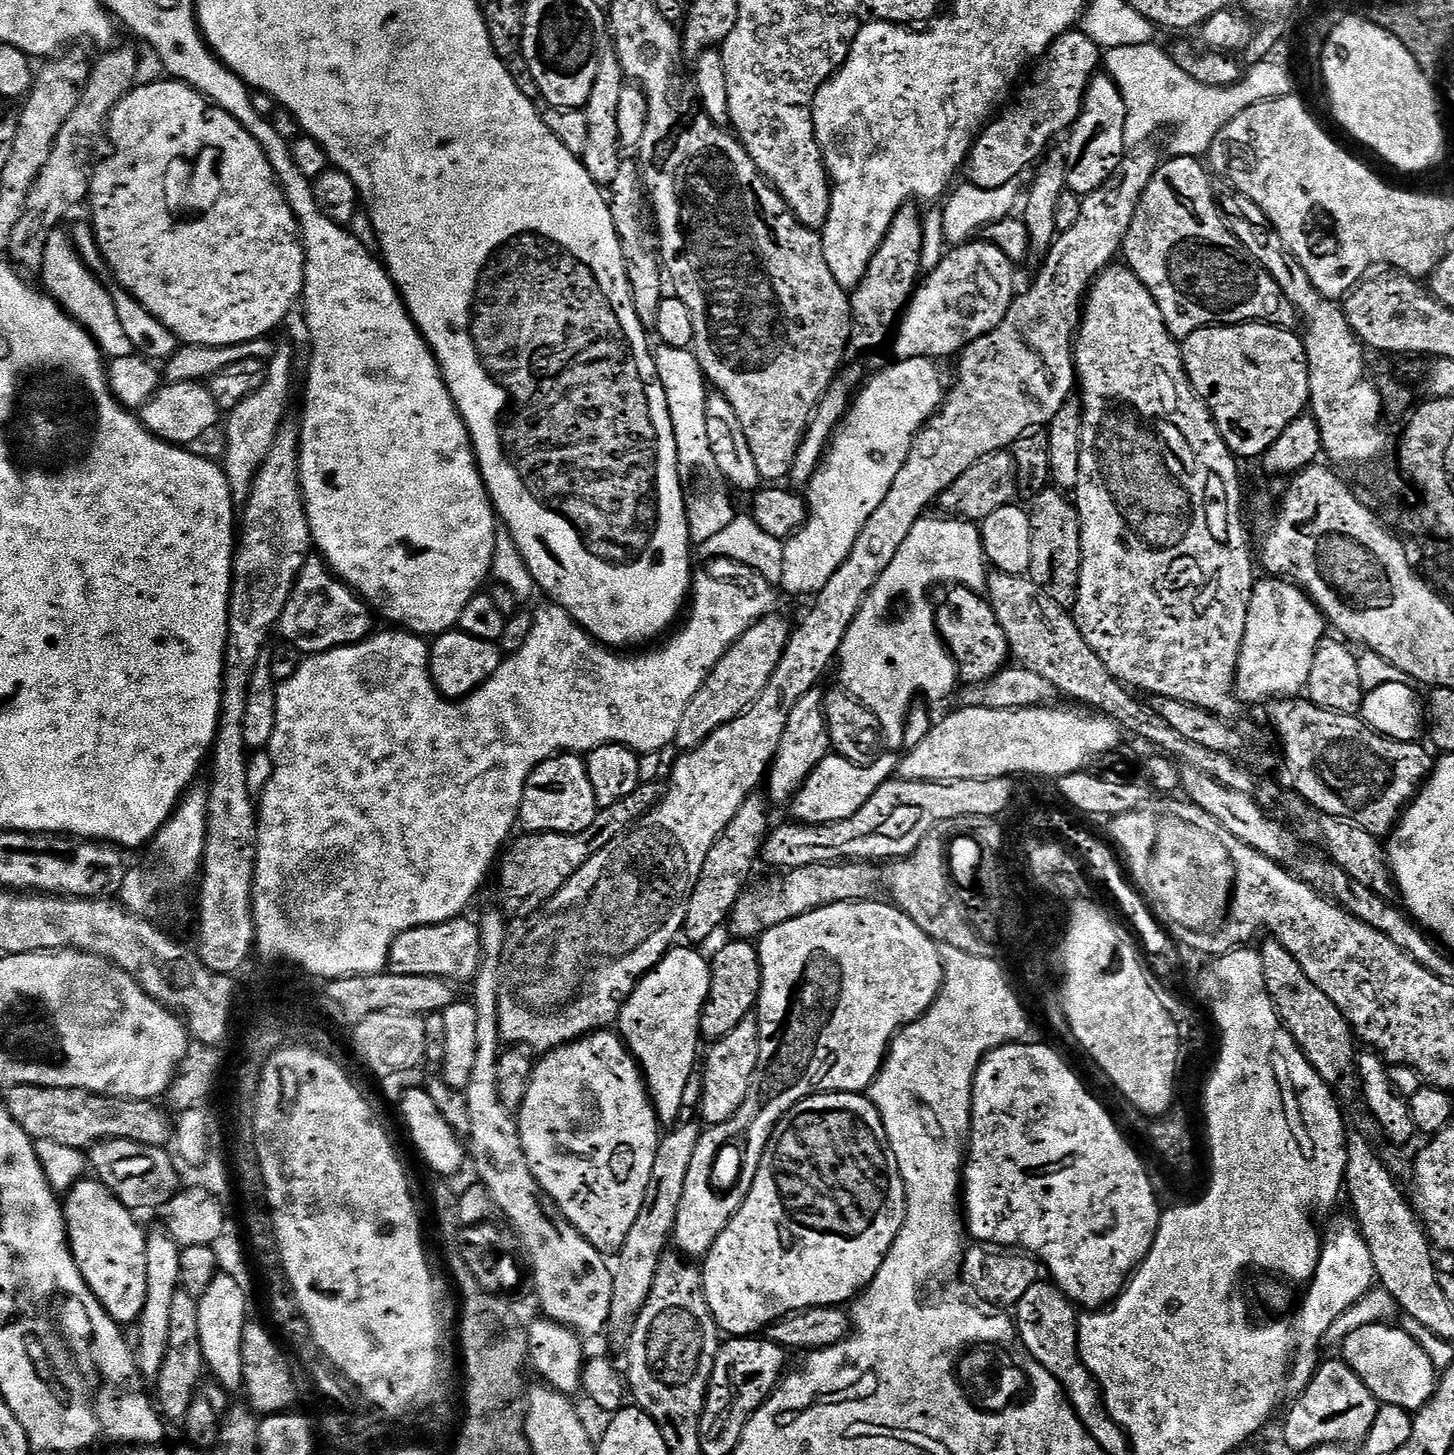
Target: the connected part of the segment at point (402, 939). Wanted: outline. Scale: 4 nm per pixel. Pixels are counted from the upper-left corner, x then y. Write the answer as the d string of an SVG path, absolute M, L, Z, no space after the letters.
M465 918L447 920L444 924L427 924L424 928L415 928L403 932L392 943L388 955L388 968L394 974L413 976L437 976L443 980L461 982L475 981L476 971L480 965L480 929Z

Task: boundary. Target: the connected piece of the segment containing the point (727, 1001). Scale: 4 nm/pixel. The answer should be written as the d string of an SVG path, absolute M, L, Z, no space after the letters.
M732 938L710 956L710 990L700 1015L700 1035L705 1041L715 1042L734 1030L742 1018L753 1015L760 1003L762 970L757 945L748 938Z

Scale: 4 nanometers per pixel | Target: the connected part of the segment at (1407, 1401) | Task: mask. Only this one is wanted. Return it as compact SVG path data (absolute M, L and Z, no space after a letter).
M1391 1323L1371 1324L1361 1328L1352 1328L1349 1336L1344 1340L1344 1353L1342 1359L1345 1364L1362 1378L1362 1382L1370 1390L1372 1397L1381 1405L1389 1404L1398 1408L1404 1408L1408 1413L1415 1414L1428 1404L1429 1398L1436 1392L1438 1383L1438 1368L1432 1365L1428 1352L1408 1332L1400 1328L1391 1328Z

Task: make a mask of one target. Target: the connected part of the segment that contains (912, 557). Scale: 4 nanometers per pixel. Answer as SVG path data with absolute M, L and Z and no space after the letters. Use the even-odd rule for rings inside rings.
M925 515L916 524L910 534L906 534L906 542L894 554L894 560L882 570L878 582L866 594L854 622L846 630L846 638L842 638L838 668L840 664L839 683L851 694L855 700L862 702L878 718L882 740L889 749L900 750L905 747L904 723L908 717L908 710L917 699L916 692L928 692L932 684L940 692L957 691L958 669L952 655L944 646L944 638L936 626L937 609L932 608L932 600L928 597L928 591L935 584L943 580L952 580L953 585L968 588L971 592L983 593L987 586L989 565L984 555L984 544L980 541L979 527L970 526L969 521L956 520L956 528L948 528L949 521L943 515ZM892 600L904 600L908 605L904 613L897 620L891 620L888 615L892 612Z

